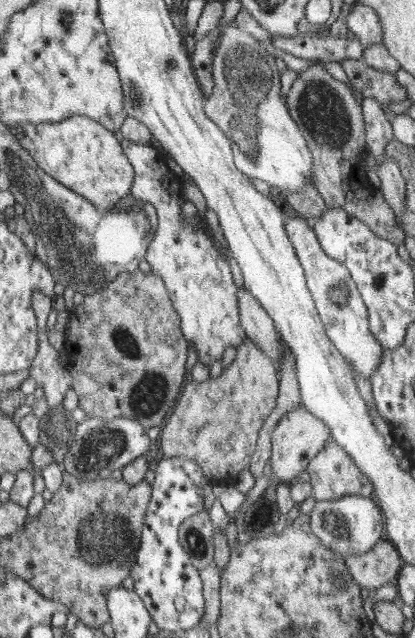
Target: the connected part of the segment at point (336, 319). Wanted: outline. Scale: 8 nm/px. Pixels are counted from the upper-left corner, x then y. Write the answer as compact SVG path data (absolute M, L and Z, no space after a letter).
M301 217L288 218L286 225L286 234L289 236L294 250L298 252L299 261L306 268L307 285L314 292L316 306L319 309L319 315L322 316L323 323L326 323L327 335L331 335L335 348L350 363L355 365L356 371L363 377L371 379L375 375L378 367L381 366L382 359L385 357L387 348L382 347L378 342L377 336L370 331L370 313L358 291L357 284L354 282L350 270L332 256L328 256L319 242L317 232L315 232L308 220Z

